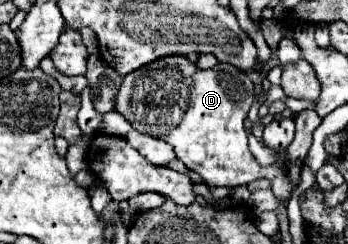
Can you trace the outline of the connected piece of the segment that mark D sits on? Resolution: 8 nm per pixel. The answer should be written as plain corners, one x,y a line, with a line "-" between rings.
182,54
158,58
122,78
114,110
120,112
138,132
164,138
174,146
178,160
202,176
208,186
240,186
256,178
268,178
272,192
284,200
290,192
286,170
258,166
248,150
244,120
254,102
254,86
242,70
228,62
200,70

